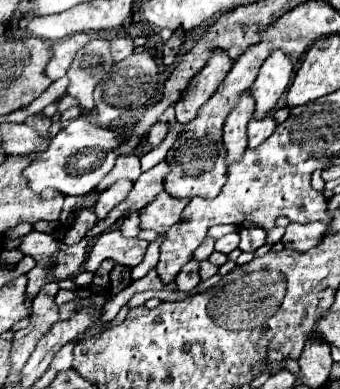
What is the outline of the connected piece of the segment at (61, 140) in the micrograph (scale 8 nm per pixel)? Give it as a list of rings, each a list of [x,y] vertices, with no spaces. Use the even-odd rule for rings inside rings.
[[[86,116],[72,120],[64,130],[60,130],[50,146],[24,168],[22,176],[28,180],[32,192],[42,192],[46,188],[60,190],[66,196],[84,196],[96,188],[96,184],[112,170],[116,154],[114,148],[120,144],[120,136],[112,130],[92,124]]]

